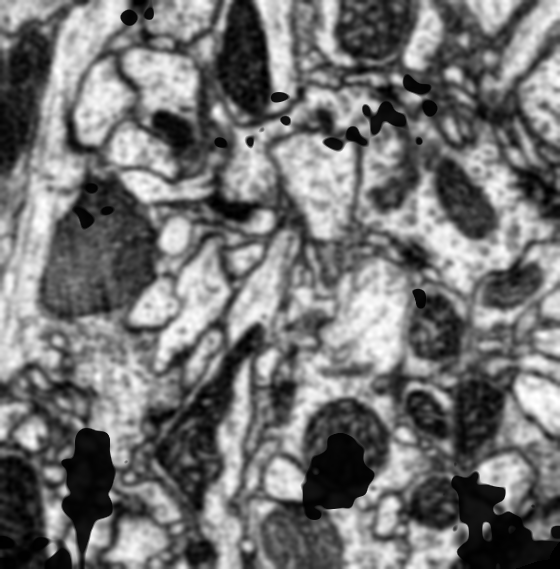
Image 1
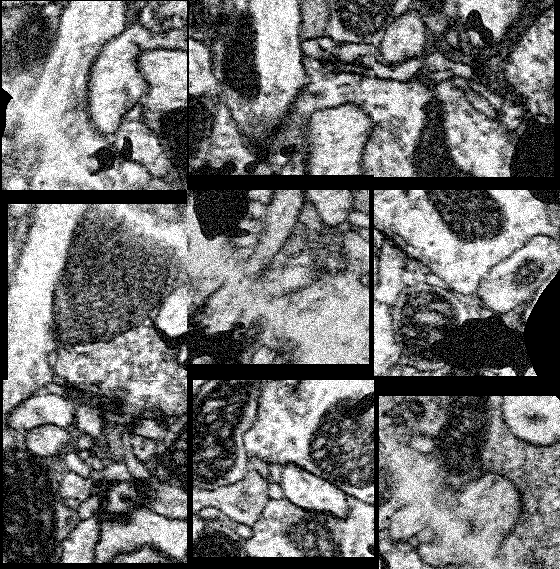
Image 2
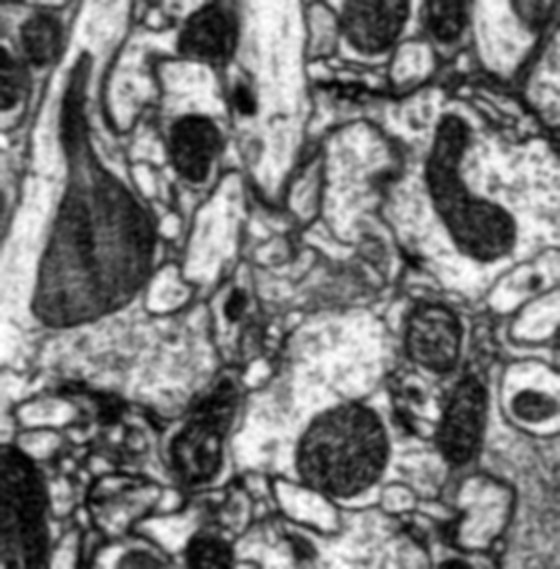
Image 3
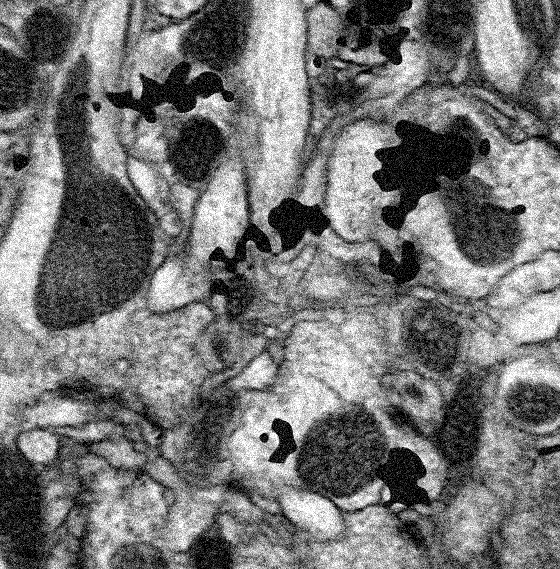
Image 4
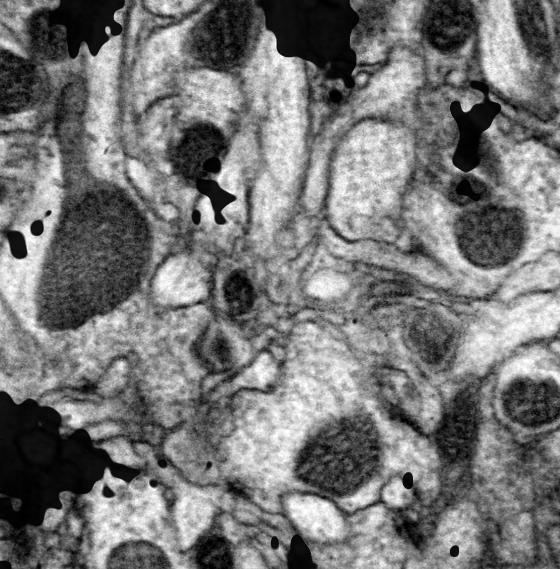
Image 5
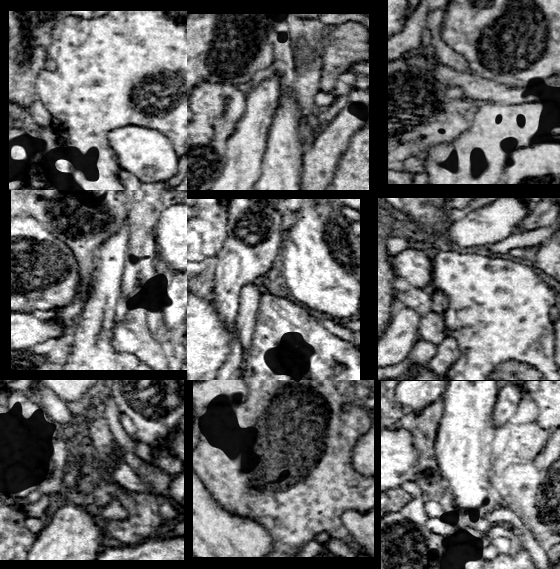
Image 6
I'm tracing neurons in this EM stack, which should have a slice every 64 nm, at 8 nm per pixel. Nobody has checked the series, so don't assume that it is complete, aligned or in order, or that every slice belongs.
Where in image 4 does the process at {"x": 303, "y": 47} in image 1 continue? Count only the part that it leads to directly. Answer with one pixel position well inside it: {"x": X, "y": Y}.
{"x": 325, "y": 30}

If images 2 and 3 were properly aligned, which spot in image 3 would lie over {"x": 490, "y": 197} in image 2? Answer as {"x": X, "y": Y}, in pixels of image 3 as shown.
{"x": 496, "y": 207}

